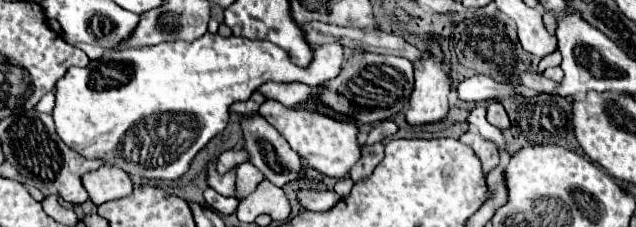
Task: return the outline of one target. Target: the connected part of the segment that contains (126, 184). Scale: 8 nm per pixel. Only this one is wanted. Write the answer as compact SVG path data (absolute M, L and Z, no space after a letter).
M101 166L99 170L91 170L83 174L81 182L89 194L89 200L97 206L133 192L129 176L117 166Z

